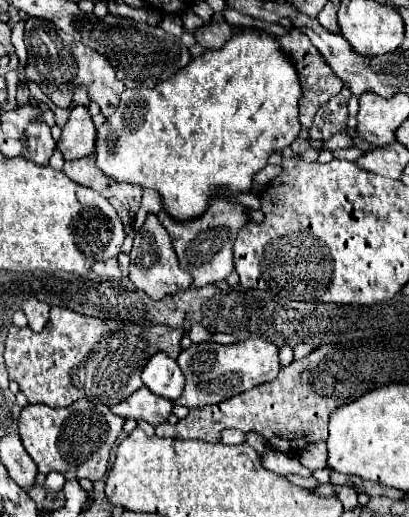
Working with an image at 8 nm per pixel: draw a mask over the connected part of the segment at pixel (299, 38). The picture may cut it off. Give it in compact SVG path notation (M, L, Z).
M289 27L289 31L285 35L273 35L273 37L279 39L283 53L287 53L287 57L291 57L291 61L295 61L295 69L299 73L299 81L301 81L301 89L303 89L303 97L299 99L299 119L301 119L301 125L311 127L317 109L343 89L343 81L339 81L339 77L329 69L327 61L323 61L323 57L319 57L319 51L315 49L315 45L311 45L309 37L305 33L301 33L297 27Z

